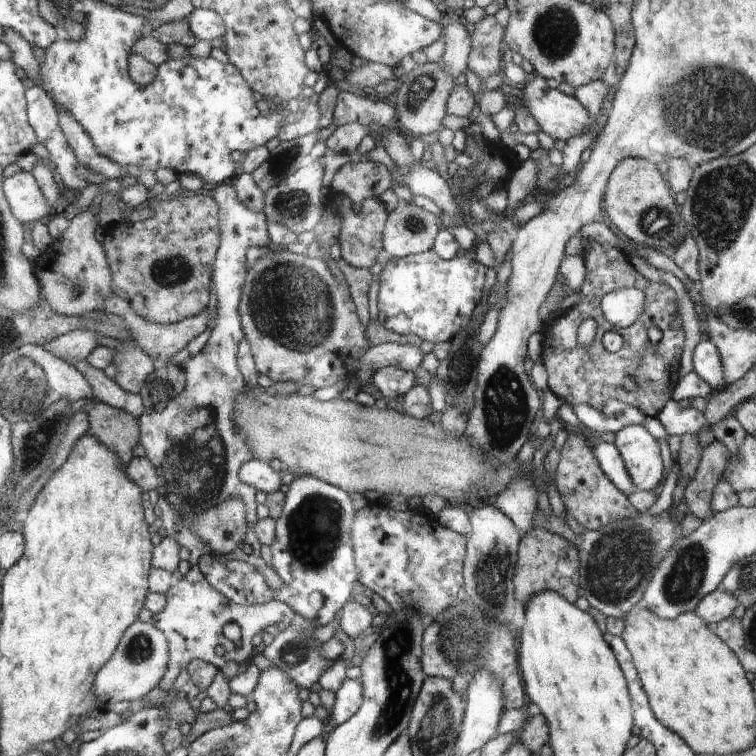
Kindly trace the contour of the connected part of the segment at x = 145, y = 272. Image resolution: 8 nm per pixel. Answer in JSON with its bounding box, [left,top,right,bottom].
[104,194,221,325]

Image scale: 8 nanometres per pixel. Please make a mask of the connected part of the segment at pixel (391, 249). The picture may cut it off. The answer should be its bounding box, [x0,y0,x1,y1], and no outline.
[384,202,440,259]

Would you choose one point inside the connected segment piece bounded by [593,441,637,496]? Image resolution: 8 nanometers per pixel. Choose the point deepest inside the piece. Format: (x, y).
(610, 461)

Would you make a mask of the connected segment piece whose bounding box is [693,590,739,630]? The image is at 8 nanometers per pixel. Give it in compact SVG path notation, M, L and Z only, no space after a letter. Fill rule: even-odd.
M716 590L708 594L696 606L693 614L701 617L701 620L705 621L705 624L714 630L722 620L730 619L738 606L738 602L734 599L734 596Z

